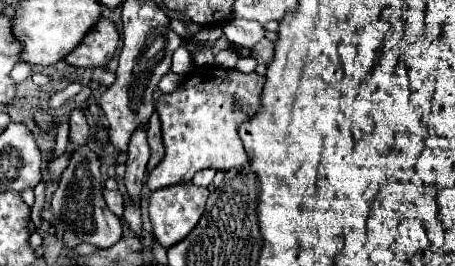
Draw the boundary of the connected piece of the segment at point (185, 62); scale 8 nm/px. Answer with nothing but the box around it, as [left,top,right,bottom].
[171,45,193,75]

